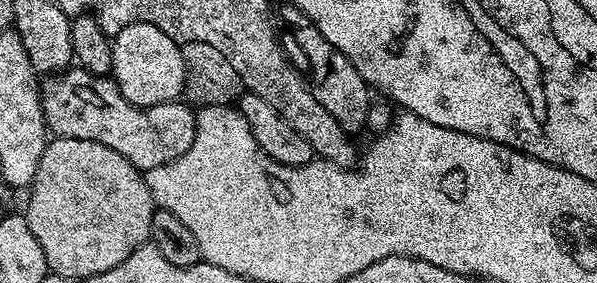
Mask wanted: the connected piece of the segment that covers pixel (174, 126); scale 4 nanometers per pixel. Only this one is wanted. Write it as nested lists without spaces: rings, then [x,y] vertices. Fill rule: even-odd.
[[[76,65],[50,74],[46,79],[49,80],[41,83],[41,108],[45,114],[45,126],[54,136],[107,145],[107,149],[115,149],[115,153],[127,157],[127,161],[131,161],[131,165],[135,165],[142,173],[183,157],[183,153],[191,149],[191,141],[195,141],[197,117],[188,102],[174,101],[160,103],[154,107],[136,107],[131,105],[131,101],[127,101],[127,97],[123,97],[123,93],[119,93],[112,78],[93,75]]]

